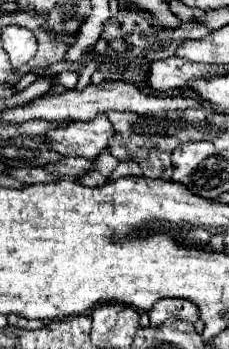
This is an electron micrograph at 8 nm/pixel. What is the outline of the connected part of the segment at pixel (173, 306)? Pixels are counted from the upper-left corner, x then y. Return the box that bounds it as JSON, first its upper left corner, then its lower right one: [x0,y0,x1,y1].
[148,301,200,327]

